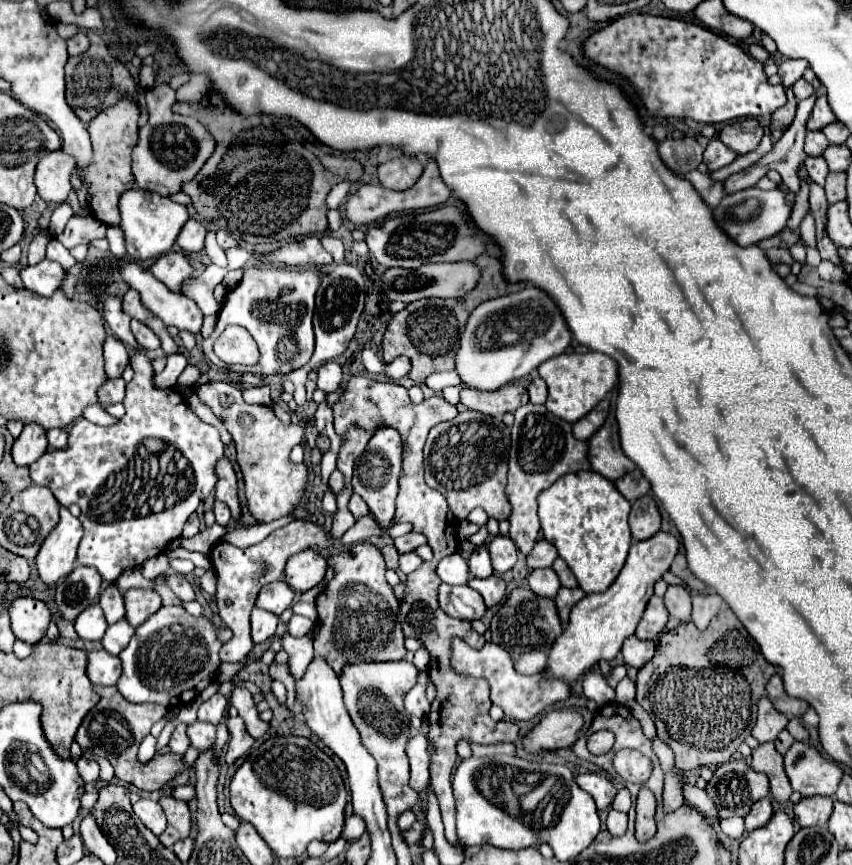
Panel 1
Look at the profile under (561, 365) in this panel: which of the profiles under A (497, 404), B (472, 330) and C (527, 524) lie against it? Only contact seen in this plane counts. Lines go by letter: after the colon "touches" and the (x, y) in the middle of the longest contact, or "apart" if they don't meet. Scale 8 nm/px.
A: apart
B: touches (550, 358)
C: touches (556, 415)

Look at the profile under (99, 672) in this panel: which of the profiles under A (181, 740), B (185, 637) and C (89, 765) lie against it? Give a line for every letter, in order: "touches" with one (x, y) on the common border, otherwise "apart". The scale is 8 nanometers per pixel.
A: apart
B: touches (121, 670)
C: apart

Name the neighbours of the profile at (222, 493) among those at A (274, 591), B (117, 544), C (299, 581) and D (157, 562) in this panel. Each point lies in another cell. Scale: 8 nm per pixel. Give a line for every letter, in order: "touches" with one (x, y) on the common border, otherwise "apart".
A: apart
B: touches (214, 473)
C: apart
D: apart

